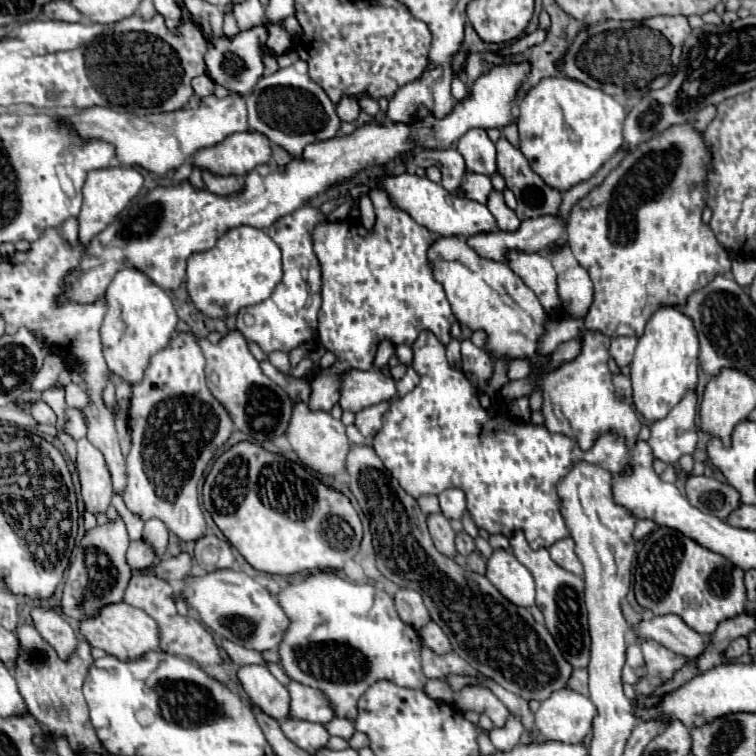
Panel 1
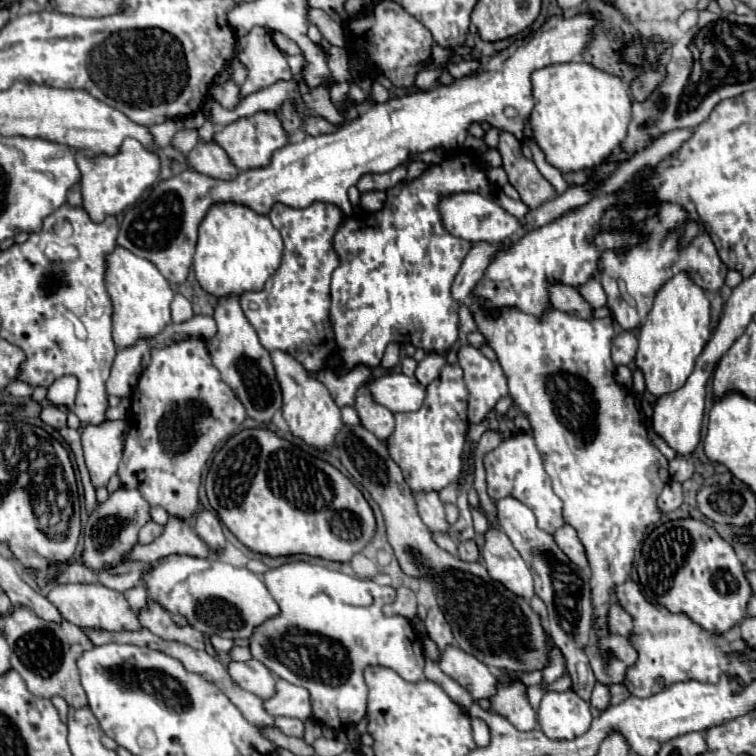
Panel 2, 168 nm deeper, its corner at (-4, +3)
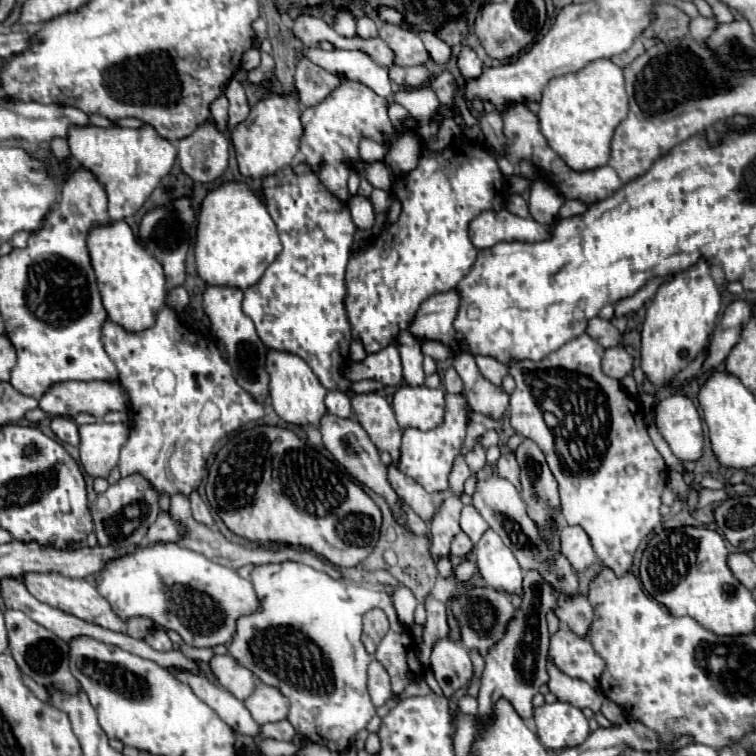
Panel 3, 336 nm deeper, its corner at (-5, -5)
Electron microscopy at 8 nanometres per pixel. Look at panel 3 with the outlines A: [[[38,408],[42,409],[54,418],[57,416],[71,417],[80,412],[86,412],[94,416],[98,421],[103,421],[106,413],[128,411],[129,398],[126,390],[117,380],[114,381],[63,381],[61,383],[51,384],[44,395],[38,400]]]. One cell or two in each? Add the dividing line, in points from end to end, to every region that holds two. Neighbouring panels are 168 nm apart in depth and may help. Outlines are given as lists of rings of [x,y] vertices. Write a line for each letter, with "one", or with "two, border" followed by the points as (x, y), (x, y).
A: one

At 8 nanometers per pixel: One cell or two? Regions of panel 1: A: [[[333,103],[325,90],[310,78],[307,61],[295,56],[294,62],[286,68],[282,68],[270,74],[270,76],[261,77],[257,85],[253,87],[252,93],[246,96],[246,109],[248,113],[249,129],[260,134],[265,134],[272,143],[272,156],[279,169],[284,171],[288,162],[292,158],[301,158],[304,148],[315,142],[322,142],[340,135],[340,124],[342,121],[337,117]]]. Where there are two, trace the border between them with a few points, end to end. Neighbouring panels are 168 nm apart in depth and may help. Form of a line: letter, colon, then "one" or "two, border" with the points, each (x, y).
A: two, border (272, 144), (277, 143), (281, 145), (294, 156)

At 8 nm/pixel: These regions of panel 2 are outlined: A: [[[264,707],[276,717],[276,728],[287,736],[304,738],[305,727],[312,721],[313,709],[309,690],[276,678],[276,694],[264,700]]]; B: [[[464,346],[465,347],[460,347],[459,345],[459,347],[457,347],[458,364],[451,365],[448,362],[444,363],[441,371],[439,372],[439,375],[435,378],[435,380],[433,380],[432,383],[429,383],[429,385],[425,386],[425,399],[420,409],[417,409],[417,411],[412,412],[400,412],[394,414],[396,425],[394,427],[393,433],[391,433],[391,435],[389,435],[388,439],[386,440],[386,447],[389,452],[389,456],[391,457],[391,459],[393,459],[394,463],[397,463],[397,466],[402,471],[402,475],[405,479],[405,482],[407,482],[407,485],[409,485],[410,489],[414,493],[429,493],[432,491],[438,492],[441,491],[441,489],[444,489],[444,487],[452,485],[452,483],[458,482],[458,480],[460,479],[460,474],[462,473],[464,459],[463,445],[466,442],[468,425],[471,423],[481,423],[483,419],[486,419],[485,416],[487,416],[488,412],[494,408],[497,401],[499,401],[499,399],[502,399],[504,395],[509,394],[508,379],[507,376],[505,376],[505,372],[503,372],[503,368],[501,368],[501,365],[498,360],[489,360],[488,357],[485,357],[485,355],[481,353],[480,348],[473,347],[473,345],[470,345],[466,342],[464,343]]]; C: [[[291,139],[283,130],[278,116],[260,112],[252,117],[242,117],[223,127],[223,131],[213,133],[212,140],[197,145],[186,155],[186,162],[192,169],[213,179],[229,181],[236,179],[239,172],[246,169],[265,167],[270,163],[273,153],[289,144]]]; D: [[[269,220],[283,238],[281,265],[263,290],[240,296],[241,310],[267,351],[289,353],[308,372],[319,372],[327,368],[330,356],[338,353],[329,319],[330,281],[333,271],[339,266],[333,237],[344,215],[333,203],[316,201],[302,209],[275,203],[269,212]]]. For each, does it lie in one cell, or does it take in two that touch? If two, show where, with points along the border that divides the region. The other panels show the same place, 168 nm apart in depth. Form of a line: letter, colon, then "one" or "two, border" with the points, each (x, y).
A: two, border (276, 717), (296, 717), (306, 723)
B: two, border (458, 363), (463, 371), (468, 391), (468, 424)
C: two, border (211, 140), (224, 150), (228, 159), (240, 171)
D: one

